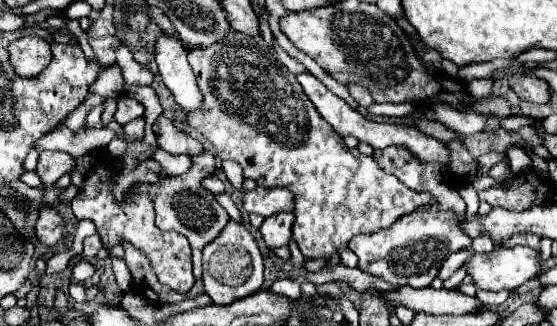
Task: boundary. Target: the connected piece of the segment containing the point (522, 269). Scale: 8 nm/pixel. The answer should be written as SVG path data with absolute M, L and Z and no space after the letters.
M498 245L490 253L474 253L468 263L464 263L464 269L478 289L516 289L518 285L538 275L538 255L540 253L530 251L530 247L506 249Z

